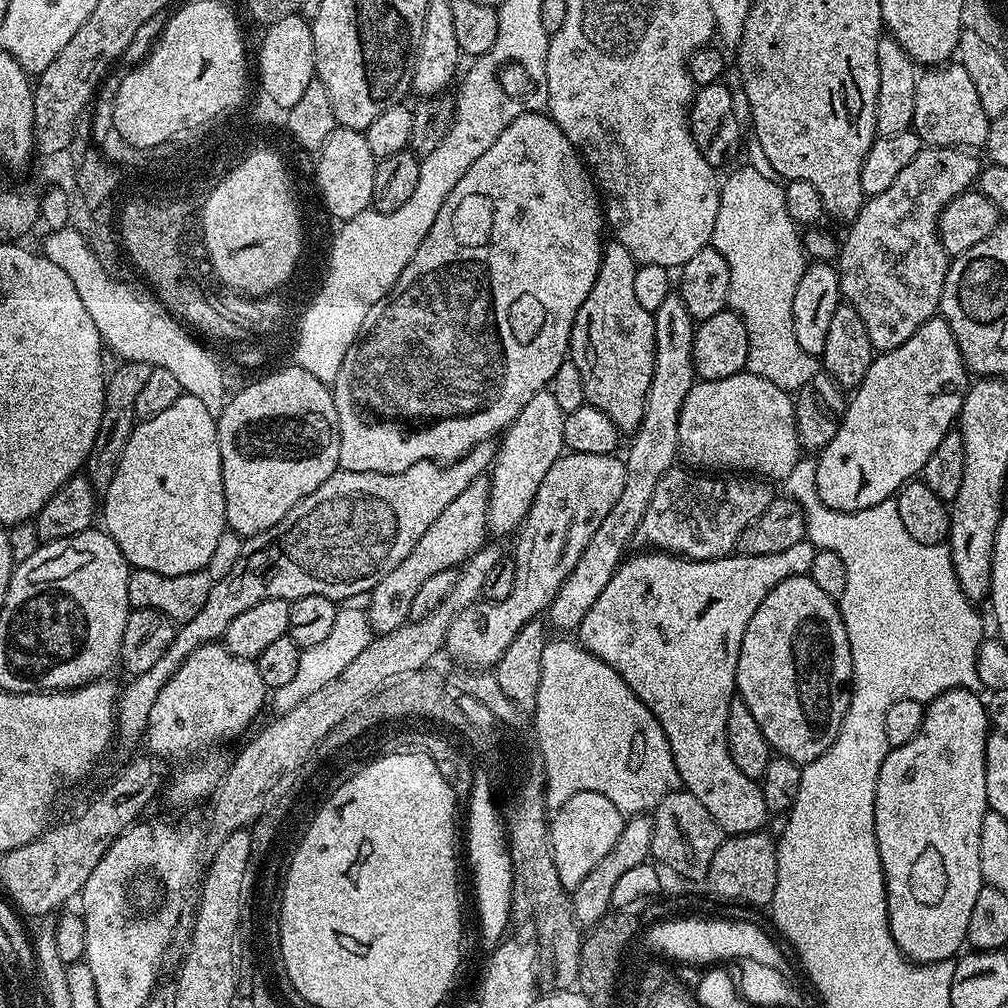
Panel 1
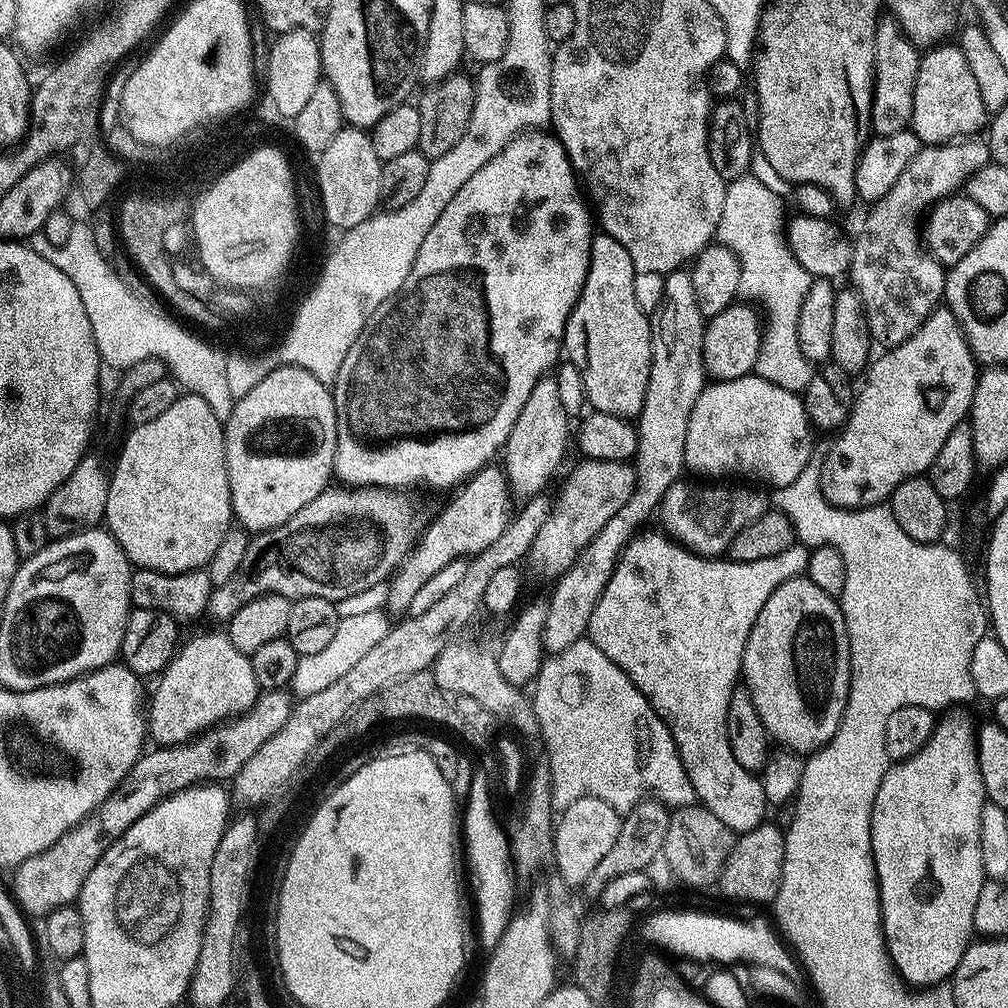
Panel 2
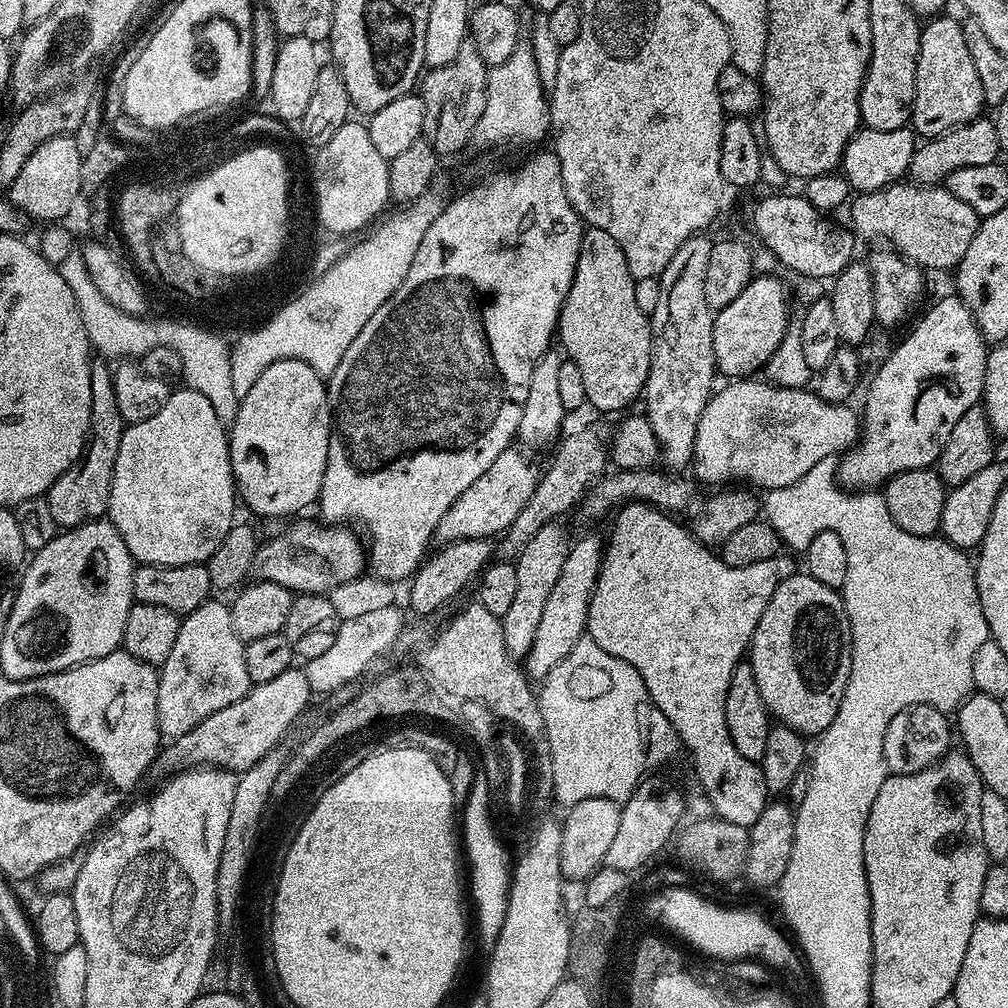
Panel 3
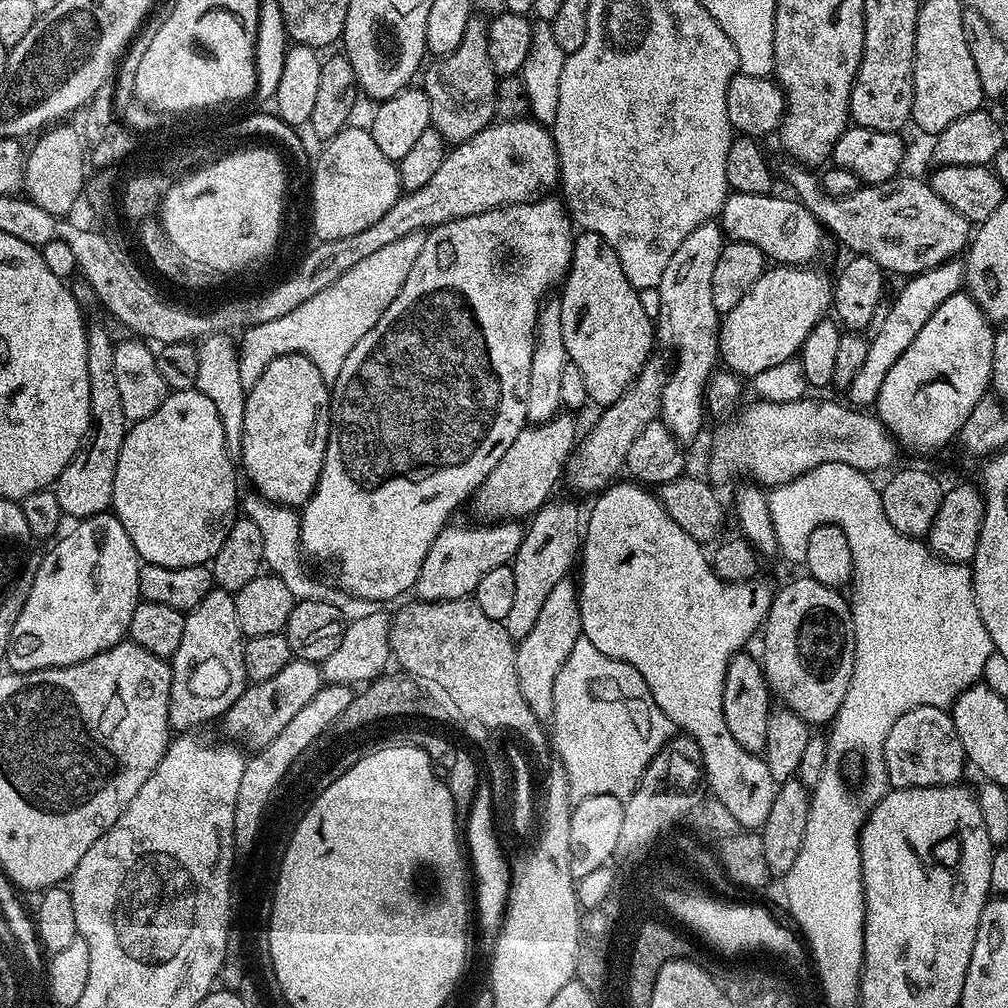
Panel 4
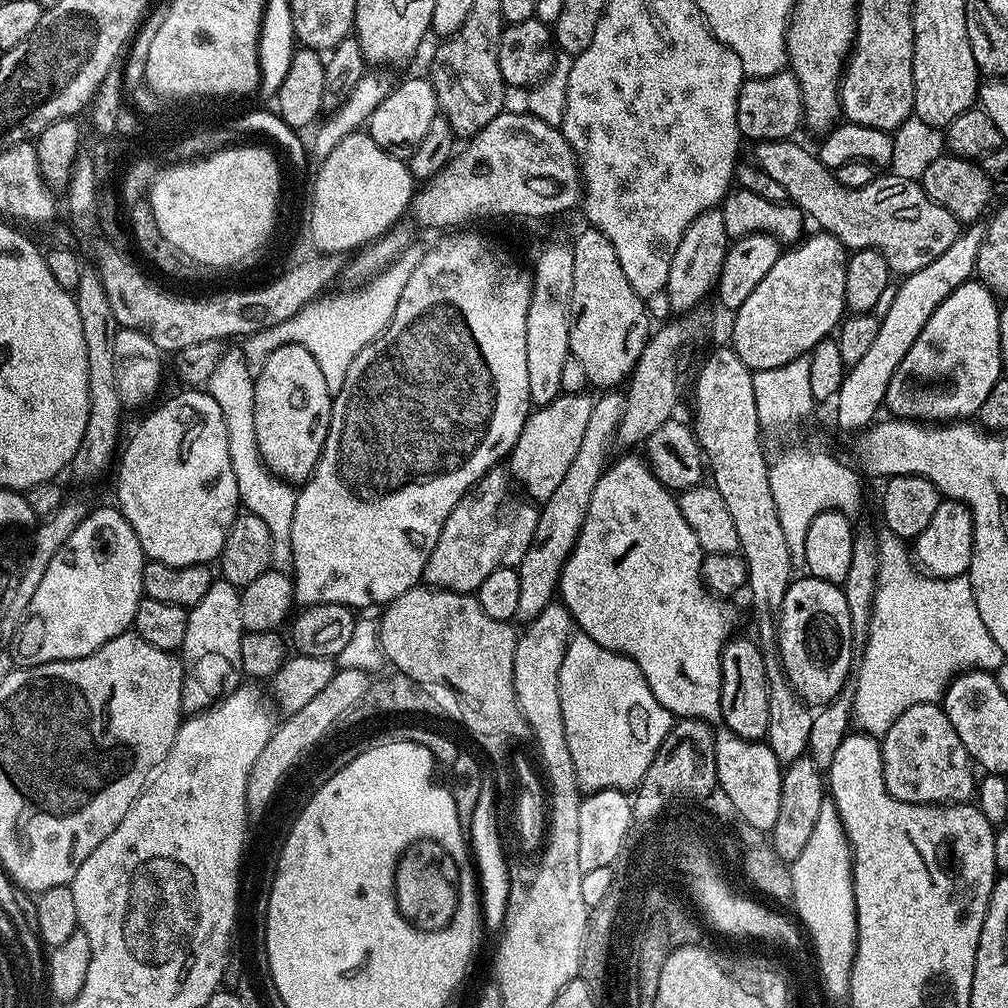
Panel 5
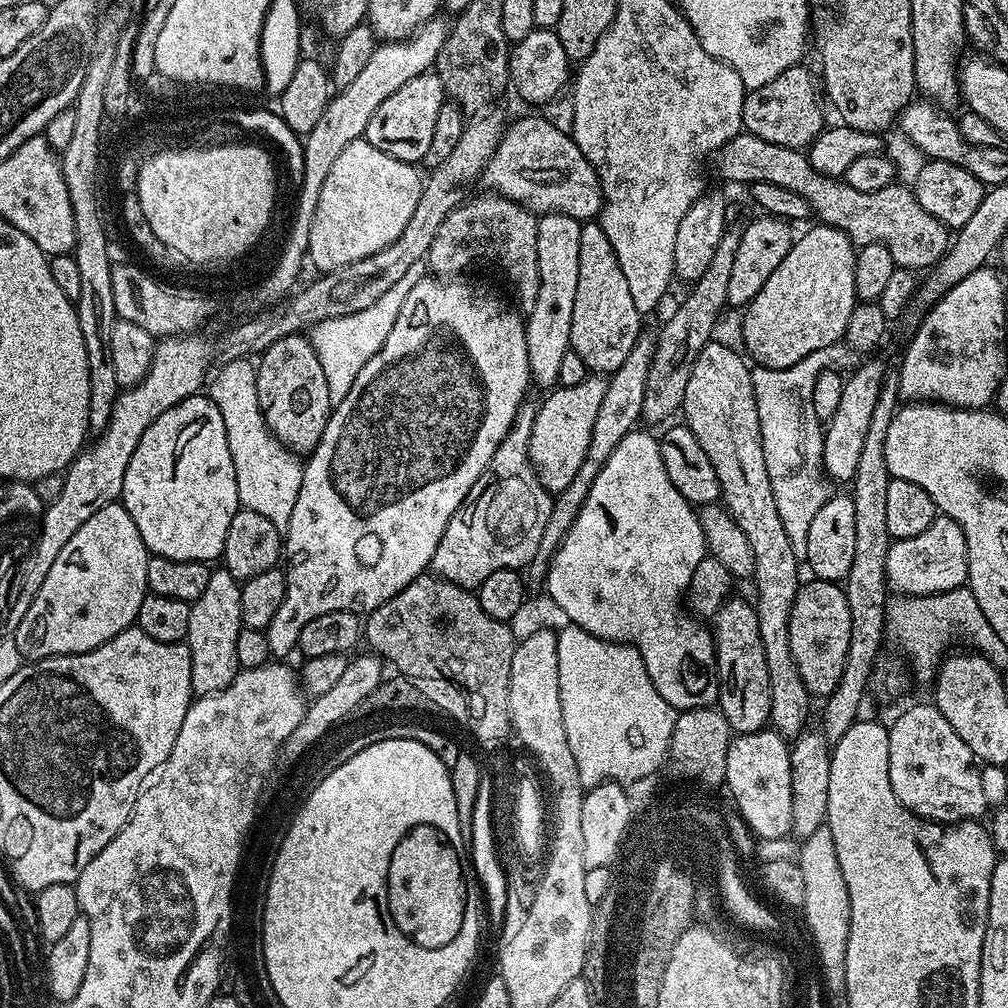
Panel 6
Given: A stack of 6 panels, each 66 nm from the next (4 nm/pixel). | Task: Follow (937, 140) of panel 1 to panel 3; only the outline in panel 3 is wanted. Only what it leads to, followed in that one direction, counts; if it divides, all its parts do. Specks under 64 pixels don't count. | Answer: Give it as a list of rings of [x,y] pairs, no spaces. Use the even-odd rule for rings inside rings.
[[[941,14],[929,19],[920,30],[920,49],[918,50],[918,74],[914,90],[911,127],[917,137],[931,138],[969,124],[985,111],[982,98],[982,82],[970,59],[970,50],[966,47],[964,25],[958,19]]]

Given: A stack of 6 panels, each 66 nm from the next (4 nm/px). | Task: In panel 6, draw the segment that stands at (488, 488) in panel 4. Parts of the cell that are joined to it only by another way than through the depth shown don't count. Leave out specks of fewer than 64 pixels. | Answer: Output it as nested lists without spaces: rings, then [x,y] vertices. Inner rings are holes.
[[[589,374],[578,386],[557,386],[547,393],[544,401],[539,401],[532,433],[528,439],[528,453],[536,475],[544,483],[545,488],[553,494],[560,493],[570,485],[590,449],[591,435],[594,434],[594,422],[597,421],[598,410],[601,409],[602,398],[606,395],[608,380],[600,374]]]

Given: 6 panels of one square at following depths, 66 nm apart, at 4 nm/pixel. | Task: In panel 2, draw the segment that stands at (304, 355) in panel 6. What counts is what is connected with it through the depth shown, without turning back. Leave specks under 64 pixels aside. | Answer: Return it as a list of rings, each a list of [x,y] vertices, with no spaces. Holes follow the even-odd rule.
[[[281,366],[268,372],[244,398],[233,403],[230,418],[223,421],[223,425],[232,514],[235,523],[249,533],[259,534],[285,524],[302,506],[329,487],[334,476],[336,404],[329,385],[314,378],[306,369]]]

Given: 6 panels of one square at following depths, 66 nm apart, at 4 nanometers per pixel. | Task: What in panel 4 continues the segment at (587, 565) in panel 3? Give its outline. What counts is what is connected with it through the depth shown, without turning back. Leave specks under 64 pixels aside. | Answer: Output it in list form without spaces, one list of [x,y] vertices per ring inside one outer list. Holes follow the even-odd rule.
[[[565,578],[547,595],[546,602],[543,603],[530,633],[515,645],[520,693],[522,698],[526,698],[530,710],[534,710],[534,714],[542,722],[551,721],[552,718],[554,678],[558,678],[558,670],[562,670],[562,662],[570,658],[570,650],[574,650],[574,642],[581,639],[580,593],[577,585],[573,581],[571,584],[571,579]]]

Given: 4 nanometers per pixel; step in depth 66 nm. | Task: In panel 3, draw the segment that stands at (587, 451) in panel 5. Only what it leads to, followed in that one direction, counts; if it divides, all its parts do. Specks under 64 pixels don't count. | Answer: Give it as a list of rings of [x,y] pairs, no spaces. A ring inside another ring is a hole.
[[[553,522],[538,530],[514,562],[517,571],[517,592],[514,594],[513,604],[506,610],[506,614],[501,616],[500,625],[507,654],[517,662],[528,656],[534,644],[535,631],[538,630],[546,599],[554,590],[562,572],[562,565],[568,557],[570,540],[567,540],[560,526],[559,523]]]

